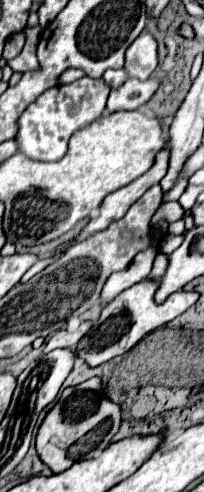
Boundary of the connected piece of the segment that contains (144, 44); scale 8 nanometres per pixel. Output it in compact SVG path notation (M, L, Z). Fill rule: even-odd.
M144 31L128 49L126 49L126 73L134 79L146 81L158 65L156 59L156 39Z

